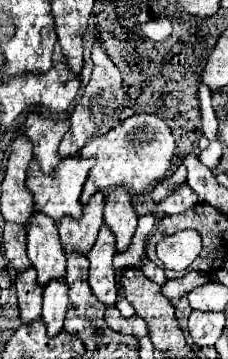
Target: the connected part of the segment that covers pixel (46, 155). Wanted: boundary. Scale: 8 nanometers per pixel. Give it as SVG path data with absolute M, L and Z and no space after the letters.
M32 112L26 120L26 134L30 140L34 140L34 158L42 164L44 174L52 174L60 162L58 146L62 142L62 136L68 132L70 120L54 120L44 118L36 112Z

